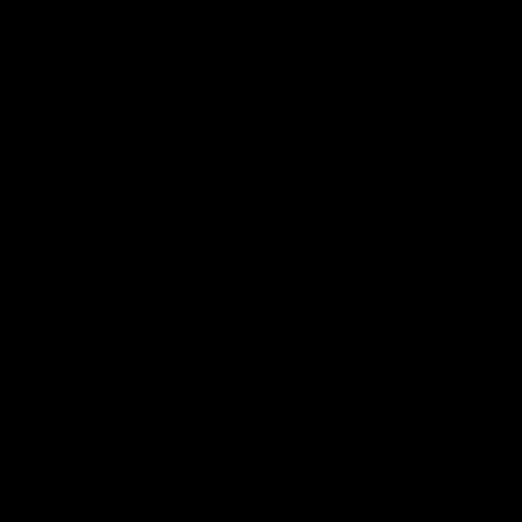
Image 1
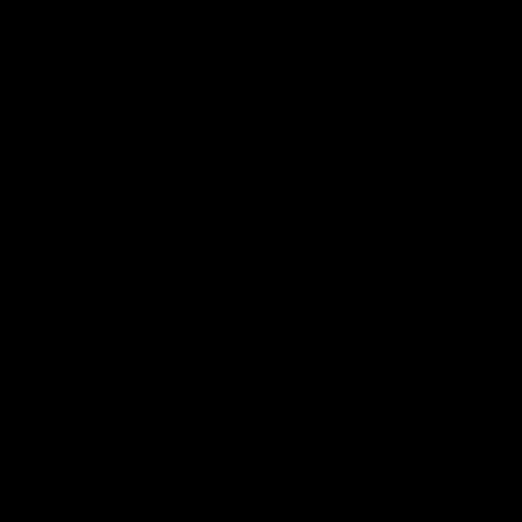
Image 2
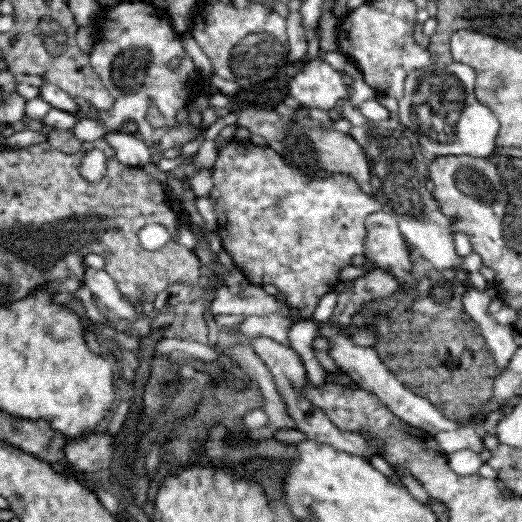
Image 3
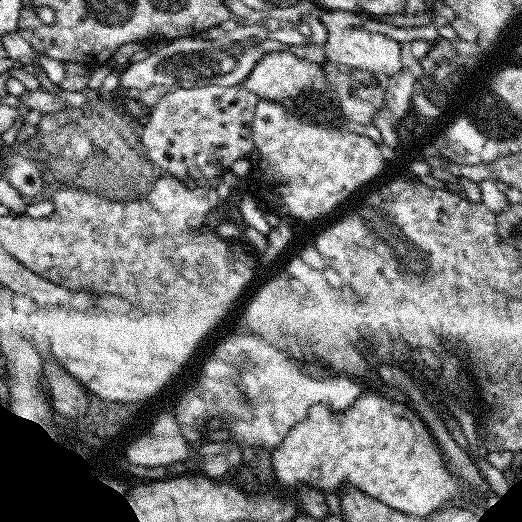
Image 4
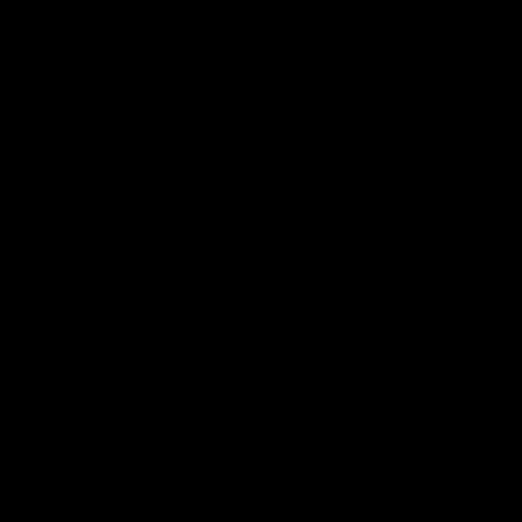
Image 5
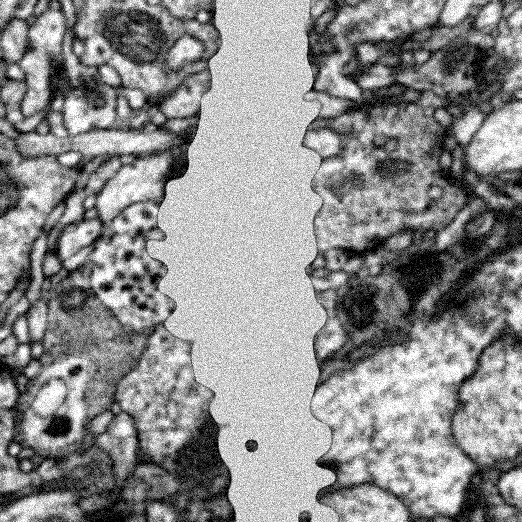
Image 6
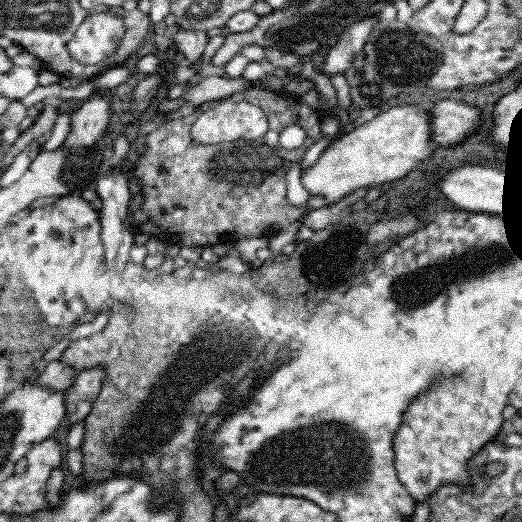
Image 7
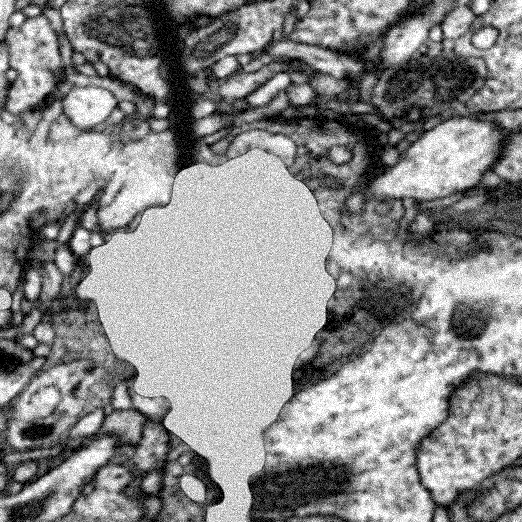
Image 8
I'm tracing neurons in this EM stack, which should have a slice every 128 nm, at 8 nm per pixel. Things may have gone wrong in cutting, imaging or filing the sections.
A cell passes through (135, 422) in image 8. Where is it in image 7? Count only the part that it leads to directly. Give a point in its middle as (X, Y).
(58, 376)

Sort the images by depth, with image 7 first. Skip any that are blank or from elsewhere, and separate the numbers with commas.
7, 8, 6, 4, 3

